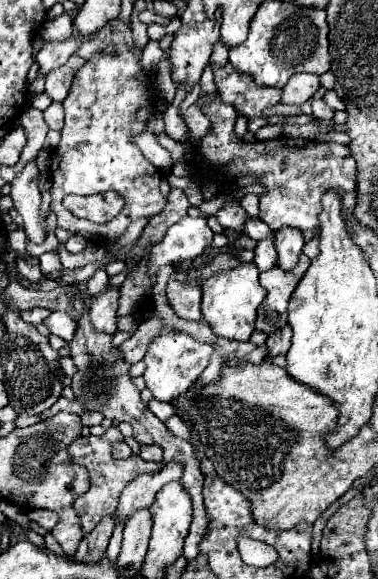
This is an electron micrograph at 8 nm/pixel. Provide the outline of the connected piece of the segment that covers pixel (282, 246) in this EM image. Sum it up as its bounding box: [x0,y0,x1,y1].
[276,226,304,270]

